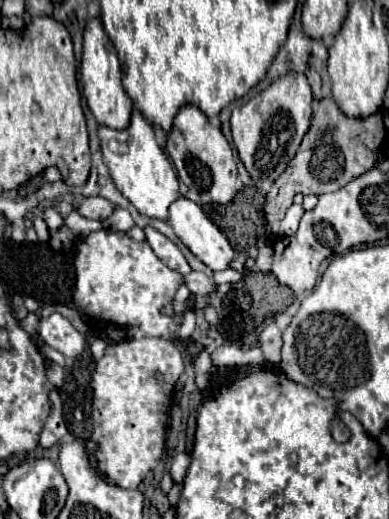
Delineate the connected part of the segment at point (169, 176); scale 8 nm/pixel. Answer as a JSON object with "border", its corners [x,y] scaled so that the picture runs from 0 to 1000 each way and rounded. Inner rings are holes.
{"border":[[[344,212],[339,231],[329,250],[303,254],[303,250],[283,250],[272,243],[257,243],[257,274],[262,274],[262,297],[267,297],[267,316],[283,328],[283,339],[298,355],[298,362],[339,389],[339,397],[380,416],[380,420],[406,420],[406,424],[432,424],[432,401],[442,389],[458,385],[463,366],[458,366],[458,343],[452,331],[442,328],[442,316],[432,308],[432,301],[416,293],[416,285],[401,277],[396,266],[396,250],[391,243],[370,231],[370,224]],[[283,270],[303,270],[303,274],[324,274],[329,277],[329,297],[308,301],[283,293],[278,274]]]}

